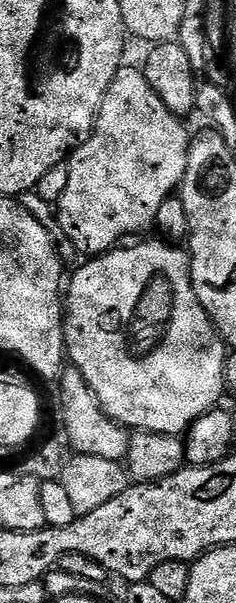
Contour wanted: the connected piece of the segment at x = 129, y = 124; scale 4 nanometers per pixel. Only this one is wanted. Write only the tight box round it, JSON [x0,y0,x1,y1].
[55,67,191,255]

